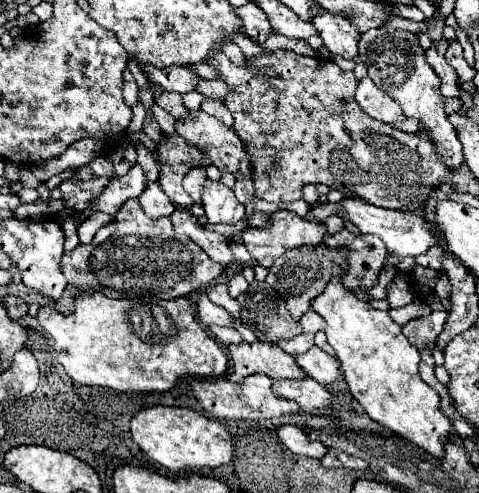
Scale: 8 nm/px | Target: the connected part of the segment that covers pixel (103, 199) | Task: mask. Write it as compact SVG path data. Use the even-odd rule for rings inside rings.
M136 163L124 177L112 179L102 195L92 201L90 207L96 207L98 211L104 211L108 215L116 215L116 211L122 207L122 203L130 197L138 197L146 189L148 181L144 175L144 169Z

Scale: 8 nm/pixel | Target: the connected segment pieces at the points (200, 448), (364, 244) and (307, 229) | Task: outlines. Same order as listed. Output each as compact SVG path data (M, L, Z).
M154 405L142 409L132 417L130 433L150 461L170 471L180 471L184 467L220 467L233 457L233 443L228 429L220 421L208 419L190 407Z
M338 233L328 237L330 249L346 249L350 253L348 263L354 263L354 271L342 271L338 265L338 279L346 289L370 289L378 281L378 273L384 265L386 245L376 235L352 235Z
M276 211L272 215L272 223L264 231L246 231L242 239L250 255L260 261L262 257L276 259L294 247L316 247L324 237L326 225L306 221L290 211Z

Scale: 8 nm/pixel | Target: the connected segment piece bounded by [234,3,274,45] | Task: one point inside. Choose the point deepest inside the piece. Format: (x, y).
(257, 25)

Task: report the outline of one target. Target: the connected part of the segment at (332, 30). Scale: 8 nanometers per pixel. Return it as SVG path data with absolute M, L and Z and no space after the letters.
M324 11L312 17L310 23L318 31L326 49L330 49L330 53L338 53L346 59L354 59L358 55L360 31L354 31L350 19L346 19L344 15Z

